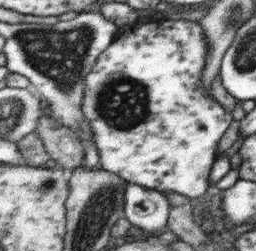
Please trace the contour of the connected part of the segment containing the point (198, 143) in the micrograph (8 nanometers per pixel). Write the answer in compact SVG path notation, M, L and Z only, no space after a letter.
M164 20L163 22L136 23L127 26L127 31L116 36L115 40L96 59L92 70L84 77L84 92L81 109L85 120L89 122L93 130L93 140L99 152L100 166L111 173L118 174L128 183L139 185L145 189L153 189L164 193L178 193L188 198L198 198L203 202L206 200L206 191L209 188L208 175L212 170L212 164L217 158L218 142L232 124L232 112L225 109L210 93L207 93L201 85L203 70L208 55L208 44L204 40L204 31L200 23L190 20Z

